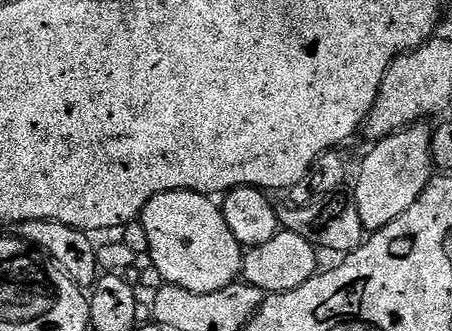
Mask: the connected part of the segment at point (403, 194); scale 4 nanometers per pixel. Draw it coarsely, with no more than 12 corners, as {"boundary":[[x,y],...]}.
{"boundary":[[418,122],[376,141],[351,188],[366,233],[395,222],[435,175]]}

